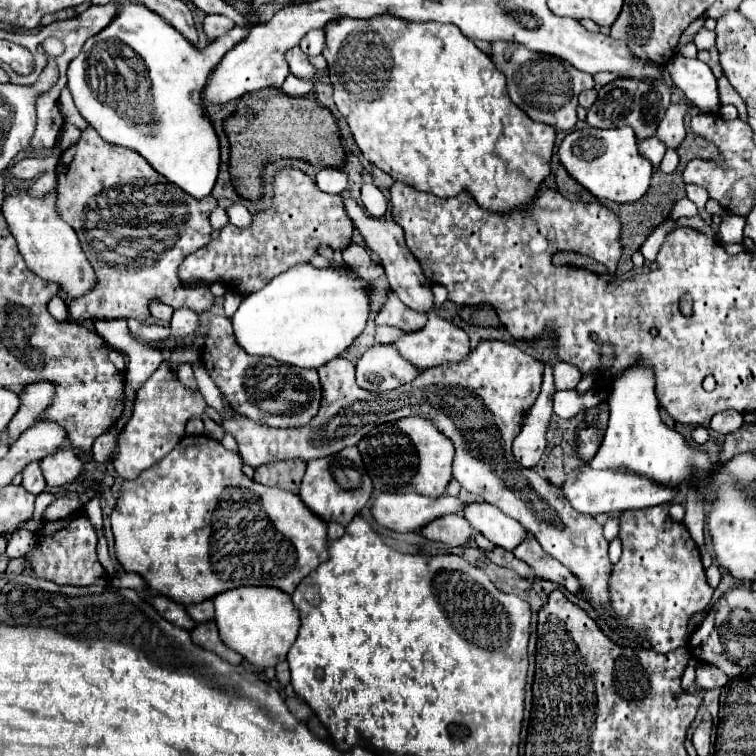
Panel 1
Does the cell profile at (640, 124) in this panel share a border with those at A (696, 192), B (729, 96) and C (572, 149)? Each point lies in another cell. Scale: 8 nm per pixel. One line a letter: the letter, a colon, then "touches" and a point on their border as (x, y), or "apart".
A: apart
B: apart
C: touches (617, 127)

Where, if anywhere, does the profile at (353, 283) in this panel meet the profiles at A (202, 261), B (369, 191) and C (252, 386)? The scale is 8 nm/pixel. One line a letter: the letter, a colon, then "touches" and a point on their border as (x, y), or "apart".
A: touches (277, 274)
B: apart
C: touches (265, 356)

